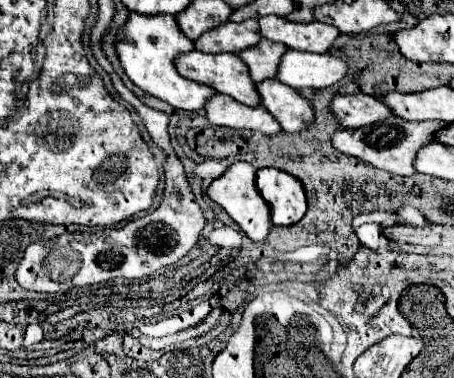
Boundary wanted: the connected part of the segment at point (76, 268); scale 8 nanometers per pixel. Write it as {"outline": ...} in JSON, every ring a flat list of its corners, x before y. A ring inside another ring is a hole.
{"outline":[[110,71,112,85,116,93,128,101,144,121,146,131,150,133,152,141,166,153,166,163,164,163,164,197,158,209,154,213,146,213,140,219,128,221,120,229,102,229,96,233,64,233,56,237,56,241,48,241,48,247,44,247,42,255,42,241,32,243,26,251,24,257,16,269,16,281,26,289,26,291,40,291,40,293,58,293,66,291,70,287,84,287,84,285,96,285,104,283,116,277,124,279,140,279,146,275,152,275,154,271,176,263,180,257,184,257,194,243,198,241,200,231,206,225,204,213,198,207,188,179,184,175,184,167,180,159,176,157,170,137,168,137,168,117,162,111,150,109,144,103,136,99,134,93,130,93,120,77]]}

